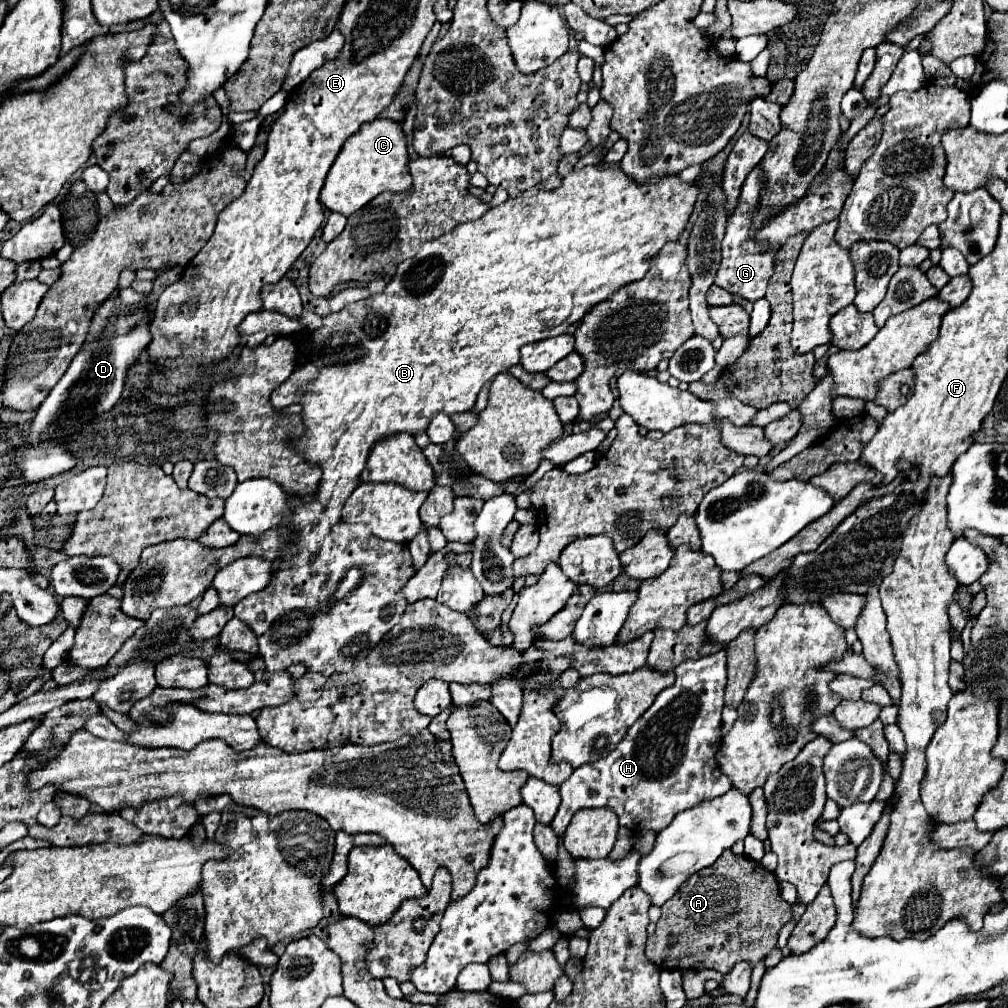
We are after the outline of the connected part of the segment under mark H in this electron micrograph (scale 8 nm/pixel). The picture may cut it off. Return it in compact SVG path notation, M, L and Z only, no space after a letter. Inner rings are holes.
M719 650L715 654L697 658L697 660L685 660L679 664L677 680L673 686L665 688L651 708L627 730L623 740L617 744L613 752L599 758L597 762L583 764L575 768L569 780L561 784L561 806L551 822L551 828L557 836L563 836L565 828L569 826L573 814L581 808L611 808L619 824L623 828L629 828L631 832L645 832L653 830L659 834L665 826L671 824L677 812L693 808L709 798L723 796L729 788L733 788L729 776L725 776L715 760L715 754L719 750L719 744L723 740L723 722L721 722L721 710L723 710L723 694L725 694L725 682L727 682L727 656L725 650Z

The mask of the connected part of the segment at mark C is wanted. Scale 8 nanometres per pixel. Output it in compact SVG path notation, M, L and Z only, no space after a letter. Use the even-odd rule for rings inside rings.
M377 118L367 122L357 134L353 134L341 148L337 160L333 162L325 186L319 194L319 202L343 216L351 216L375 196L385 190L391 192L405 192L411 186L411 176L407 172L409 156L407 156L407 142L399 122Z

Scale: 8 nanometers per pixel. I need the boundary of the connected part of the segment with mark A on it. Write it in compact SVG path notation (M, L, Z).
M731 849L721 854L713 868L695 872L691 880L687 880L685 886L677 890L673 900L667 900L661 906L661 910L663 914L657 922L657 930L653 936L647 938L645 956L661 970L711 968L723 974L727 974L729 968L733 968L733 964L737 964L739 960L747 960L751 966L763 960L777 946L777 934L781 926L787 924L791 918L791 904L781 898L775 874L747 856L735 856Z

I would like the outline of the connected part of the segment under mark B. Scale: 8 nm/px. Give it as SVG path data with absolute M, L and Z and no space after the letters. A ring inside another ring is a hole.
M585 166L583 170L571 170L563 178L561 186L557 186L553 190L541 190L535 196L509 198L503 204L489 208L479 220L465 222L465 224L449 230L447 234L439 236L437 240L425 242L415 258L409 258L409 260L399 264L397 274L391 278L391 282L387 284L383 294L373 294L361 302L349 304L341 312L333 312L333 314L325 316L323 328L315 330L311 336L311 354L313 354L313 362L319 366L319 376L303 388L301 400L299 400L299 404L303 406L301 416L303 416L303 424L305 424L305 436L293 440L297 450L305 456L307 462L323 468L323 480L319 484L319 490L317 490L317 496L313 502L305 502L305 500L301 500L301 496L293 498L295 514L283 528L301 530L299 540L293 544L285 544L285 548L283 548L285 556L279 562L275 562L275 566L279 566L285 558L299 554L303 550L309 550L311 554L315 554L319 550L323 534L327 534L333 528L333 524L341 522L343 504L351 496L351 492L357 488L361 470L367 462L371 446L377 440L391 436L391 434L399 434L399 432L417 434L421 430L427 430L429 420L435 412L445 412L449 416L459 414L459 412L469 412L475 406L477 394L485 382L493 380L499 372L507 372L511 366L519 364L519 348L521 346L525 346L529 342L539 342L539 340L545 340L551 336L565 334L575 322L579 322L587 312L591 312L593 306L609 300L611 294L617 292L619 288L623 288L625 284L641 280L649 270L651 258L663 248L663 244L669 240L679 240L679 236L683 234L687 220L693 212L693 204L697 202L697 194L699 194L697 182L683 182L683 180L679 180L679 176L653 176L645 184L637 184L635 180L631 180L621 170L621 166Z

